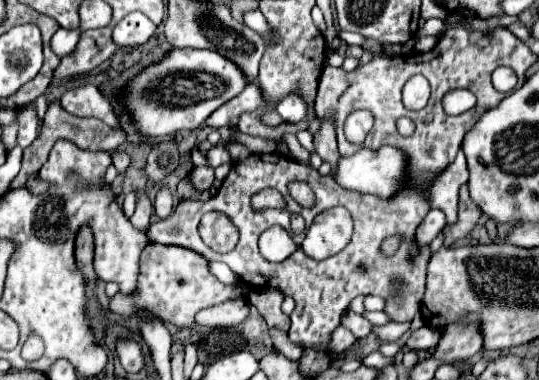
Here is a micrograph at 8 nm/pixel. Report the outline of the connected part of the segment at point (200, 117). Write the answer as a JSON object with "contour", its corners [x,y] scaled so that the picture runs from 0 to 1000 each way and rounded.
{"contour":[[[319,132],[297,168],[271,179],[226,237],[226,274],[215,295],[223,300],[234,279],[245,300],[245,326],[263,353],[308,358],[371,337],[397,289],[442,253],[456,226],[460,205],[449,179],[397,132]]]}

